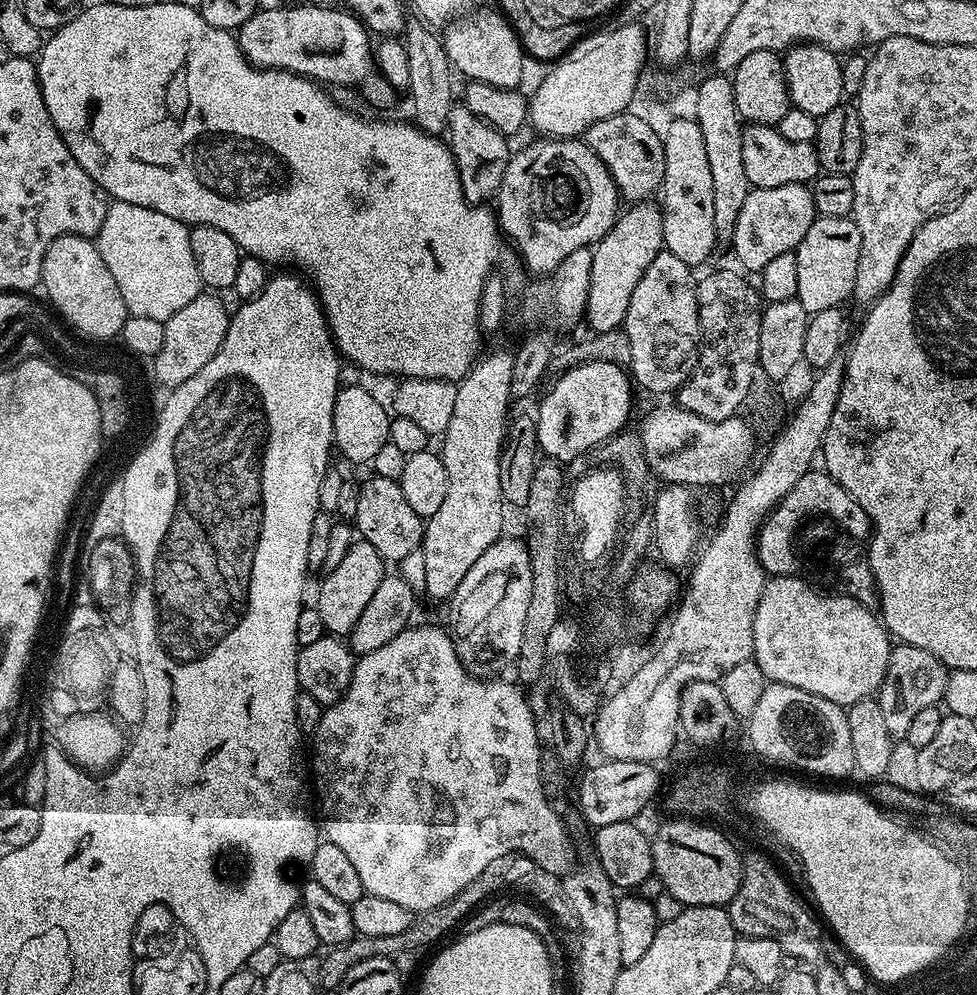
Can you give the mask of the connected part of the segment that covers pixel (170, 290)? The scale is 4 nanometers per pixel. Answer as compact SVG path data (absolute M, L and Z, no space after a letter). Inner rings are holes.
M112 200L106 210L106 222L94 237L97 250L106 262L118 290L122 290L129 315L165 322L202 294L198 278L198 266L194 266L194 254L190 251L189 225L158 214L158 210L146 210L146 206L134 206L130 202Z

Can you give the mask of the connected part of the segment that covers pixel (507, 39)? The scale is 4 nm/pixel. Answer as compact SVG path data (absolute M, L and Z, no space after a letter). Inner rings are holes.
M499 11L484 12L481 16L477 14L469 15L467 18L460 18L451 26L445 27L442 32L444 49L448 55L453 69L457 73L464 75L465 81L477 80L478 82L486 82L490 86L498 86L499 88L519 89L520 83L524 80L524 60L526 61L526 53L520 44L520 40L516 37L516 31L512 25L505 19Z

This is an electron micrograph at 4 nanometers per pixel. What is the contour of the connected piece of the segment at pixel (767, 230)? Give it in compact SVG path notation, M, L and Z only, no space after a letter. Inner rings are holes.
M809 185L749 187L746 202L742 202L742 210L738 210L738 222L734 226L730 241L732 252L741 264L739 267L745 273L758 274L772 259L778 258L778 254L795 252L802 238L806 238L806 230L810 230L816 217L816 207Z

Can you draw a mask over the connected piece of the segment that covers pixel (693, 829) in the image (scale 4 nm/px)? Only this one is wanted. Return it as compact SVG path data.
M675 818L664 824L651 837L653 873L664 884L668 892L685 906L727 906L734 898L742 875L742 856L719 832L721 829L707 828L707 823L692 818Z

